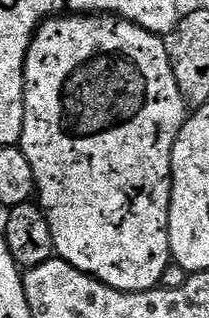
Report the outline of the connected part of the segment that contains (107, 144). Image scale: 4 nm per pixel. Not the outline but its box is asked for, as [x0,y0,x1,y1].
[18,16,189,294]

